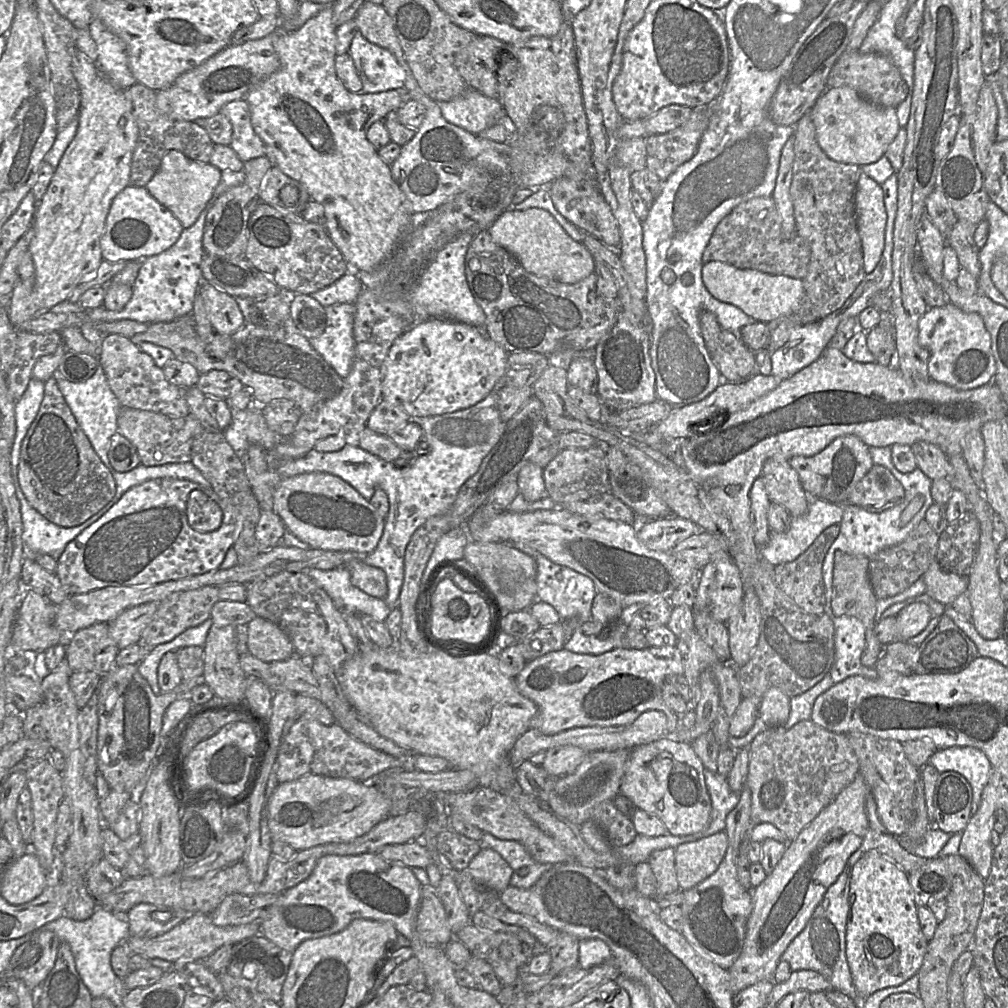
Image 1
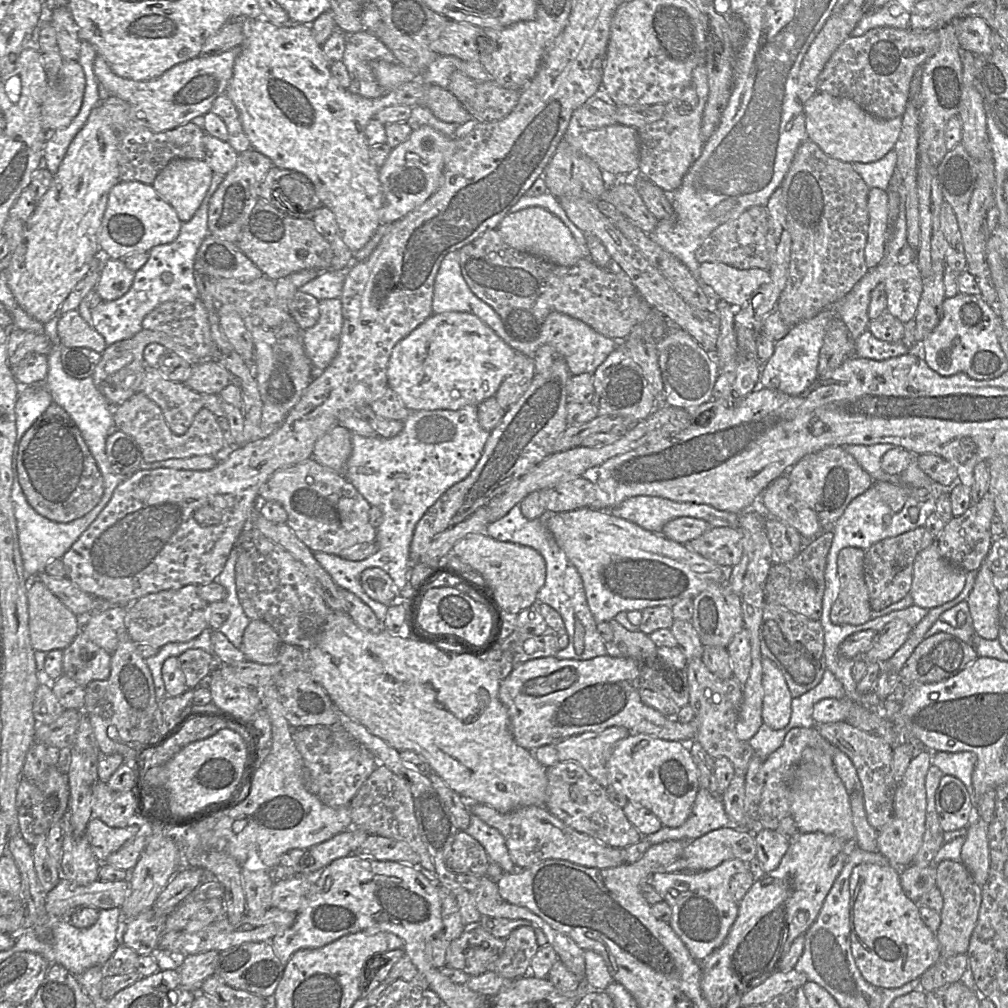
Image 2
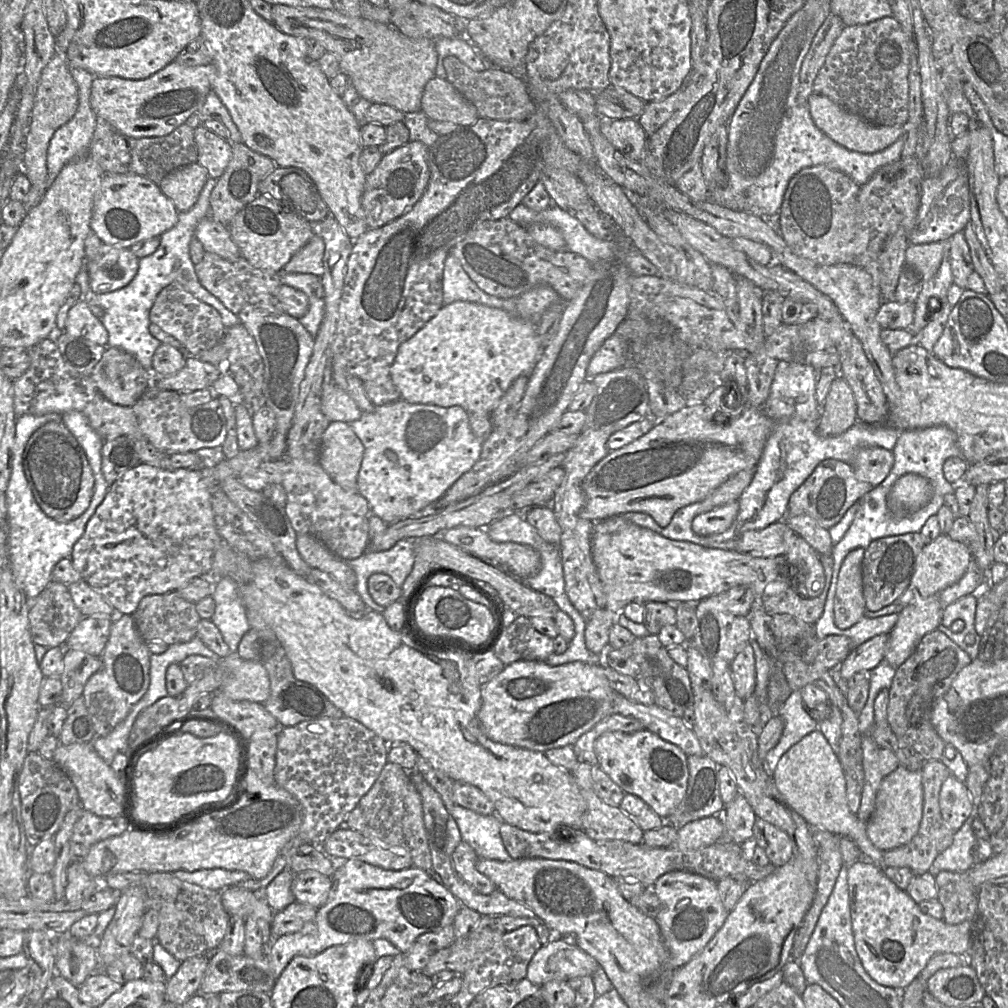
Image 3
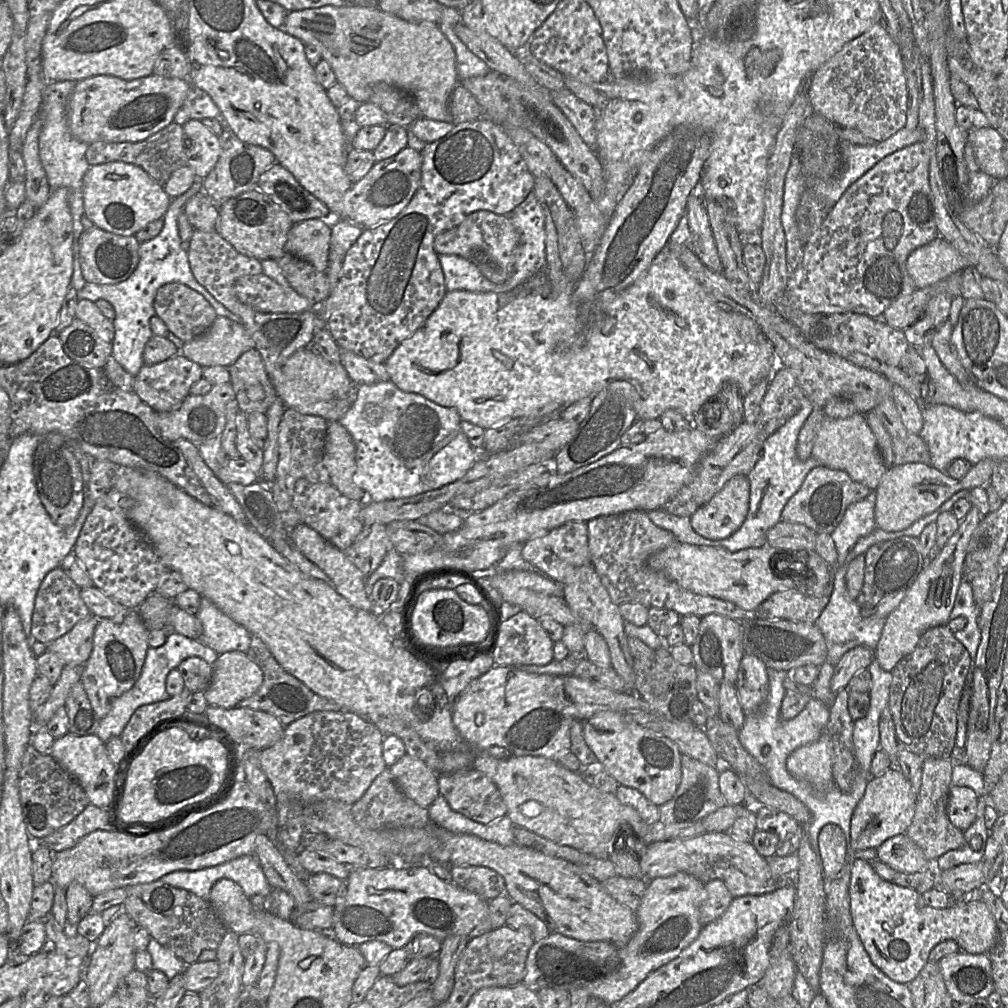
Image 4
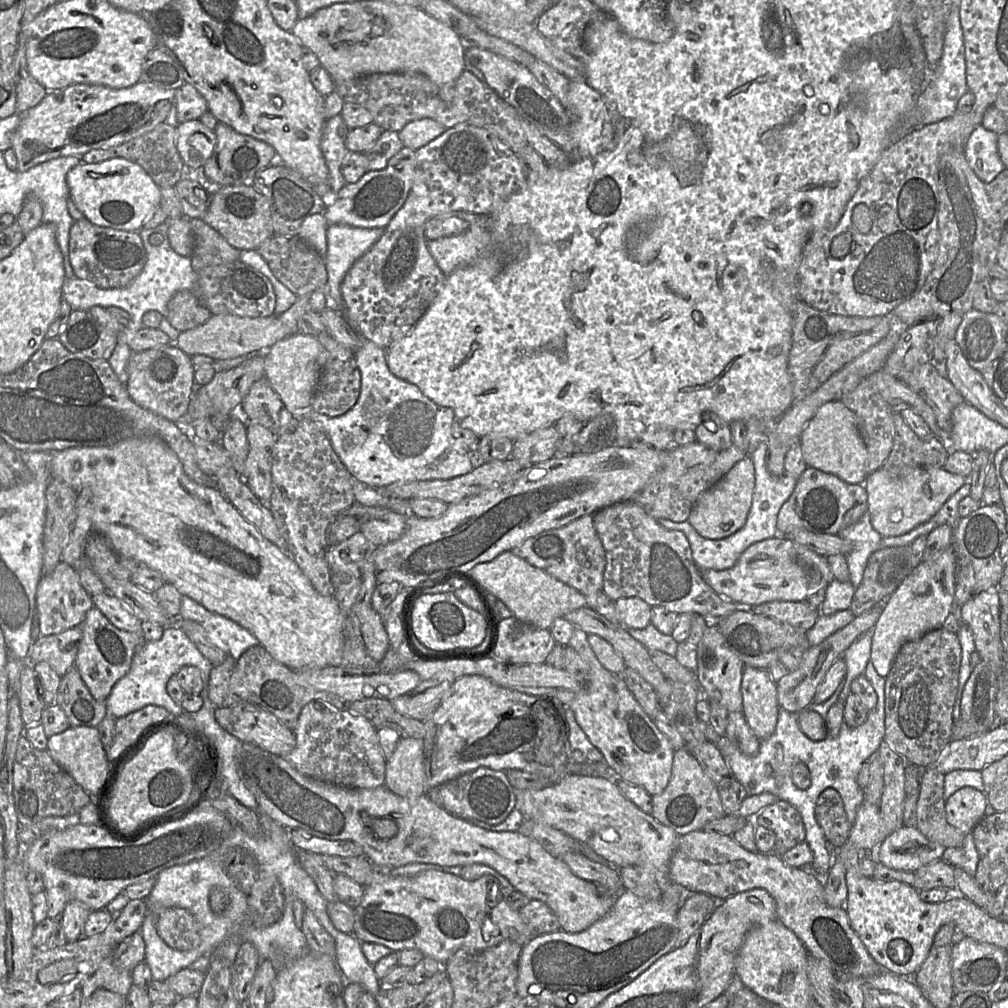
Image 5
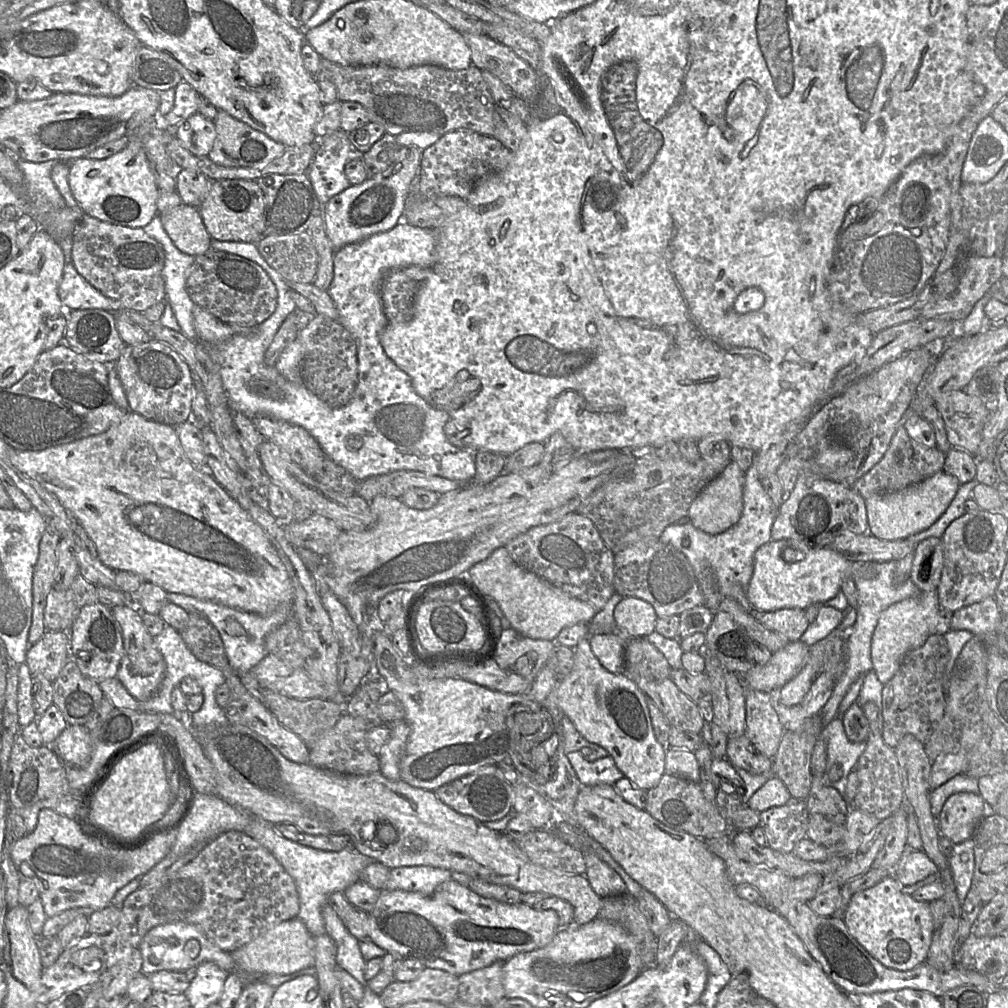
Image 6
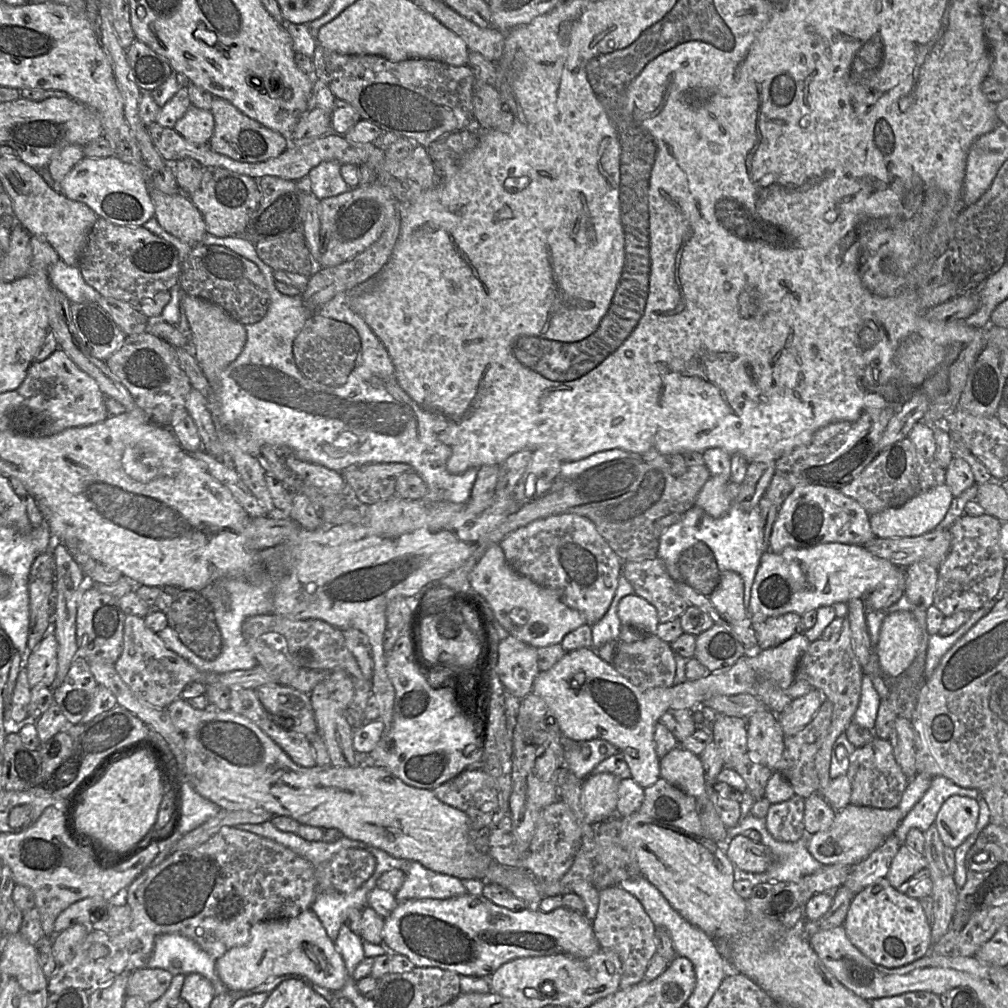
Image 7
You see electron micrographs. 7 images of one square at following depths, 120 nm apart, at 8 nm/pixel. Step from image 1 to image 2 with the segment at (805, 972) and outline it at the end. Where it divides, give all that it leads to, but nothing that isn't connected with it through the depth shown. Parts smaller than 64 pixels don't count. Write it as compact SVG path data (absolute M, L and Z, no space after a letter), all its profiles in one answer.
M794 968L788 971L777 970L769 978L742 994L741 1007L763 1005L791 988L802 987L807 981L807 975Z

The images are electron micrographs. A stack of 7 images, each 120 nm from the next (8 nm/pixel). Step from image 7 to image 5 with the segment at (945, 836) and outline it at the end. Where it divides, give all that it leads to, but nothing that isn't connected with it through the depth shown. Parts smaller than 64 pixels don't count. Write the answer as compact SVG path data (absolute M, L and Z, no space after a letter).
M970 786L962 787L946 799L946 819L966 835L984 817L987 802L985 792Z

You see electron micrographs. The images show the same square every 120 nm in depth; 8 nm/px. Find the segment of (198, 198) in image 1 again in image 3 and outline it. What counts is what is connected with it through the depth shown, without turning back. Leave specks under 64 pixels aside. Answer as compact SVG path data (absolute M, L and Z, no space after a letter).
M195 162L171 171L158 186L178 212L184 212L194 206L208 178L206 168Z

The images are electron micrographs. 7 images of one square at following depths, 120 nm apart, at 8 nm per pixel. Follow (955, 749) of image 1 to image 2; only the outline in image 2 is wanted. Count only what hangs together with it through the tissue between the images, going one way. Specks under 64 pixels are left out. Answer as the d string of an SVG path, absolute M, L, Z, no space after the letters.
M936 751L931 755L931 764L936 765L944 775L952 775L965 785L974 806L977 798L972 785L972 773L976 761L976 755L969 751Z

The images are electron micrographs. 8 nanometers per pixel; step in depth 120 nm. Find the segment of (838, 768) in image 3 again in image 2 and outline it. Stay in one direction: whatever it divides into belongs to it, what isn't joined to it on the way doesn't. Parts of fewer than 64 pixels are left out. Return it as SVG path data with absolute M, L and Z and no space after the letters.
M806 748L790 786L791 815L800 833L822 832L846 843L855 843L856 831L850 794L836 772L833 757L820 750Z

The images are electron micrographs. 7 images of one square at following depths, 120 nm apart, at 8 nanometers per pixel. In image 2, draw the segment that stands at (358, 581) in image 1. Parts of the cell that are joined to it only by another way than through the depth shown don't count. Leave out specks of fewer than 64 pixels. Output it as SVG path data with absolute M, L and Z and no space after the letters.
M381 568L365 569L360 577L364 592L373 600L388 607L399 600L399 590L390 576Z

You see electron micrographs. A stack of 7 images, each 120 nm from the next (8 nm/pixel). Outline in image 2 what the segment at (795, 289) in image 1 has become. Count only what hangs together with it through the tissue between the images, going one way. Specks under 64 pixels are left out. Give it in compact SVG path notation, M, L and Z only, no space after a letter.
M704 262L700 265L700 278L713 289L719 299L739 309L761 285L770 281L770 274L768 270L760 268L738 269L726 263Z

